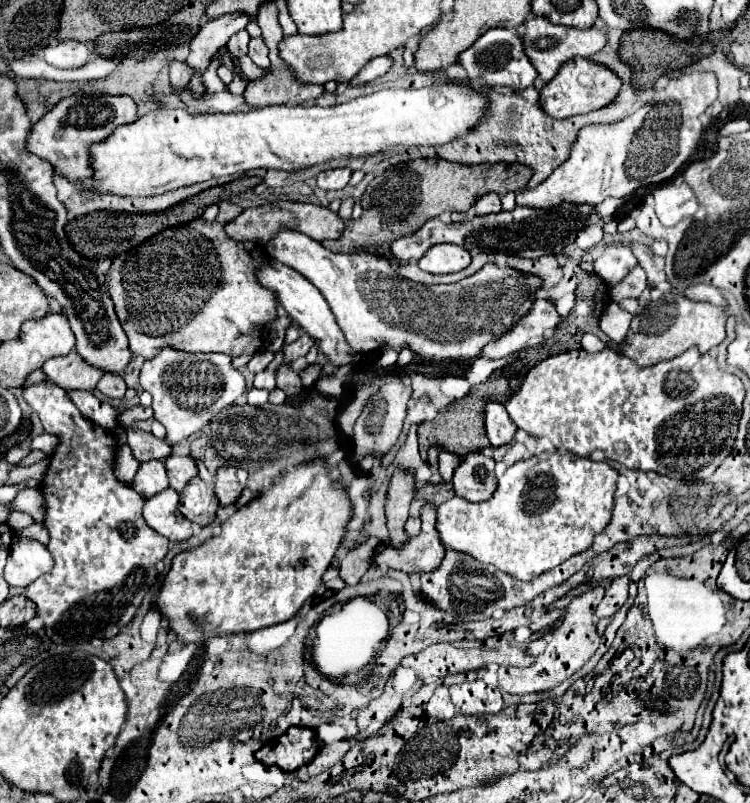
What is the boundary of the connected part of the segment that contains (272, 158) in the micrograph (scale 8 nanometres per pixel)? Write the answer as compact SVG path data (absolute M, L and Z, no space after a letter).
M455 84L431 86L421 90L379 90L369 96L349 100L339 106L267 106L261 110L245 110L233 114L191 114L187 110L155 110L131 124L119 126L109 138L97 142L89 150L89 166L93 170L91 184L85 192L113 196L157 196L169 190L205 182L227 174L243 174L253 168L301 170L331 158L369 156L391 146L437 146L445 144L465 130L473 128L483 116L485 98Z

